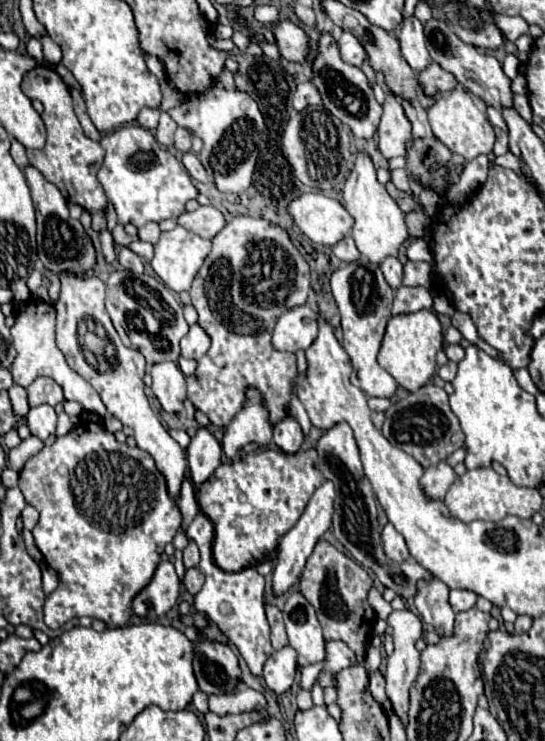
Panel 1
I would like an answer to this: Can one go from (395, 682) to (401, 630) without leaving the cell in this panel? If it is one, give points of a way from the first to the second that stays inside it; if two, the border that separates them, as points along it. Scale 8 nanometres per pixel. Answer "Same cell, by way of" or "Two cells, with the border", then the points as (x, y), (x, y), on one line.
Same cell, by way of (399, 656)

